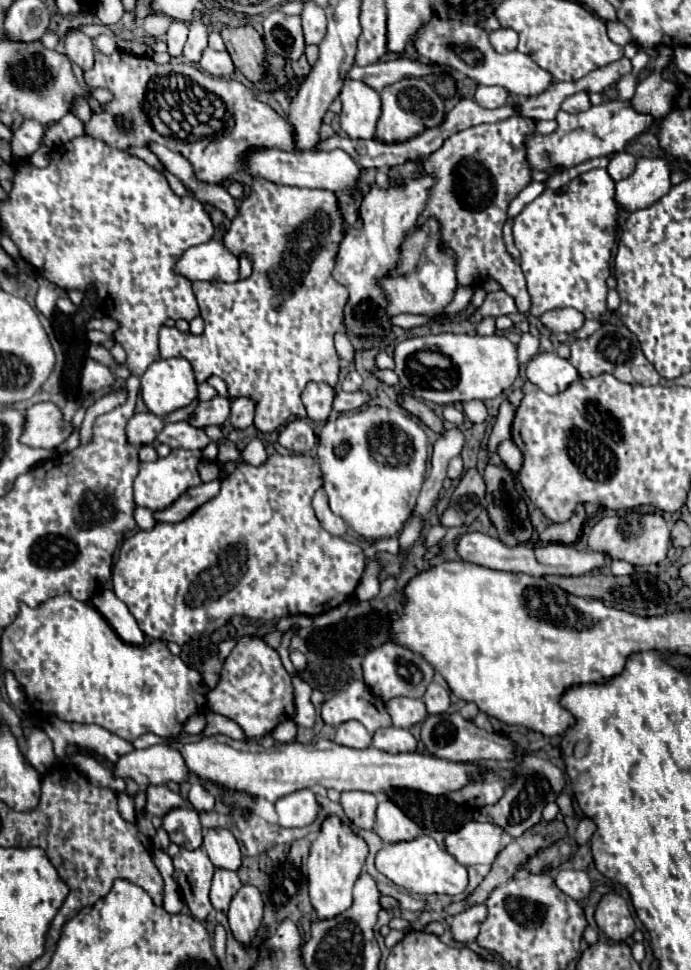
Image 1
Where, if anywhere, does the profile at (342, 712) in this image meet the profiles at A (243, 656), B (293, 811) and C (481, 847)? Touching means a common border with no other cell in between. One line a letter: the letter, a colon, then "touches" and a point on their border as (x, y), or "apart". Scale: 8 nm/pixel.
A: apart
B: apart
C: apart

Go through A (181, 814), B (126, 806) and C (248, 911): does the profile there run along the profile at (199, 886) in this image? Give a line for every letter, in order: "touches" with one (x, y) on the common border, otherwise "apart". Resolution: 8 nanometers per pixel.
A: touches (184, 847)
B: apart
C: apart

